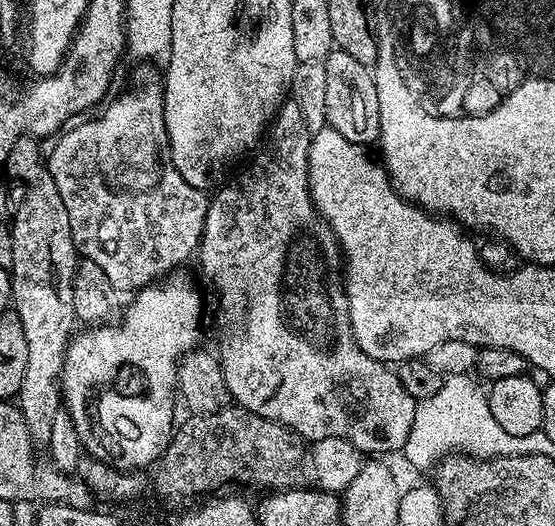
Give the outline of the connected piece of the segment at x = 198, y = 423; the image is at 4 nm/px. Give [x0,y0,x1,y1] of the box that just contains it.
[151,406,307,506]

